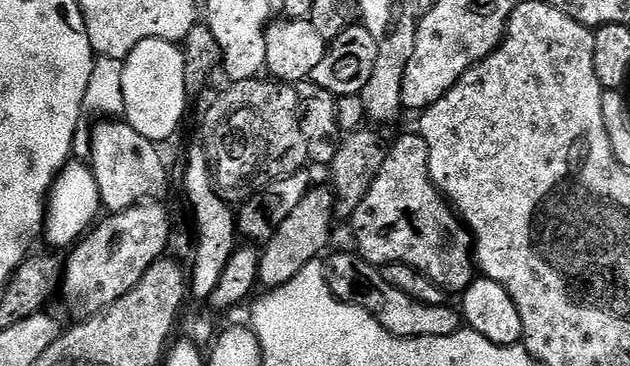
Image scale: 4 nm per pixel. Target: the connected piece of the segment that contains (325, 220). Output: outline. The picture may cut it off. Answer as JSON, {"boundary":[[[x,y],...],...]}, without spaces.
{"boundary":[[[313,185],[309,188],[306,196],[302,196],[302,200],[295,205],[294,212],[290,212],[290,216],[282,220],[278,232],[274,232],[272,239],[263,247],[259,285],[264,285],[268,290],[278,288],[286,284],[286,280],[294,280],[294,276],[302,272],[307,262],[317,261],[329,249],[327,246],[332,238],[332,218],[334,219],[335,214],[336,195],[331,189],[327,185]]]}

